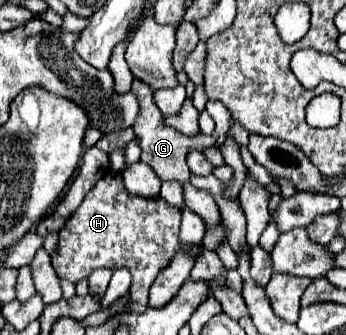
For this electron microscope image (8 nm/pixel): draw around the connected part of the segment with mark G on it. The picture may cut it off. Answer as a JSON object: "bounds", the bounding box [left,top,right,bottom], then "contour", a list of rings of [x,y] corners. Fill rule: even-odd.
{"bounds":[132,79,232,183],"contour":[[[134,79],[132,83],[132,91],[138,93],[138,99],[140,99],[140,115],[134,123],[134,133],[136,133],[136,139],[138,139],[138,145],[142,149],[142,155],[140,155],[140,161],[142,163],[148,163],[154,173],[160,177],[160,179],[176,179],[180,183],[186,183],[190,179],[190,171],[188,171],[188,165],[186,165],[186,155],[190,151],[202,151],[206,147],[218,147],[224,144],[226,140],[226,134],[228,133],[232,120],[232,113],[228,110],[228,107],[220,101],[208,101],[208,113],[215,121],[215,130],[212,135],[196,135],[193,137],[186,137],[186,135],[180,135],[174,127],[168,127],[164,123],[164,115],[160,113],[160,109],[156,107],[154,103],[154,97],[152,97],[152,89],[146,87],[146,83]]]}

